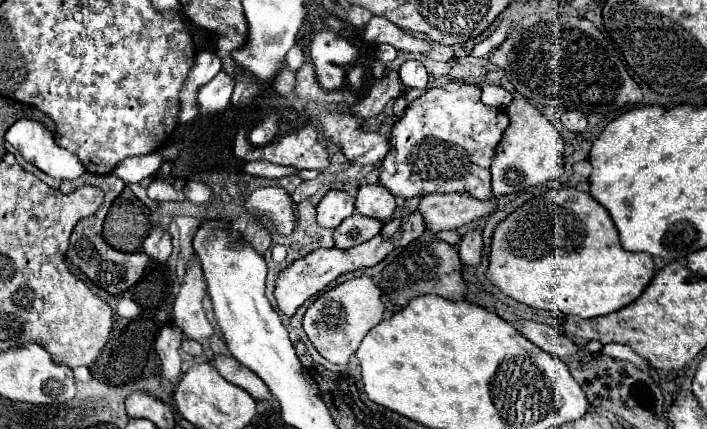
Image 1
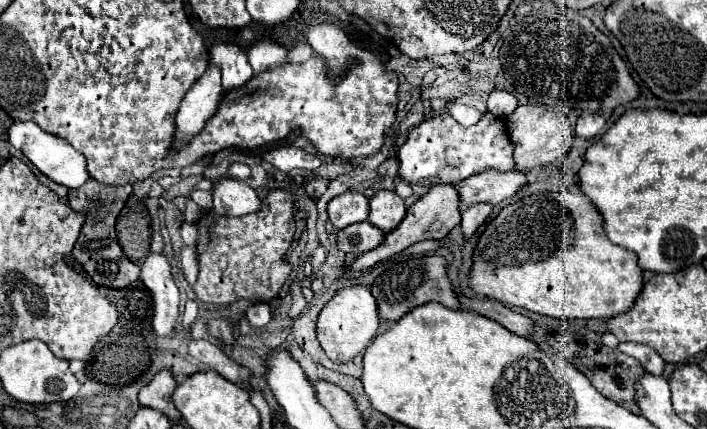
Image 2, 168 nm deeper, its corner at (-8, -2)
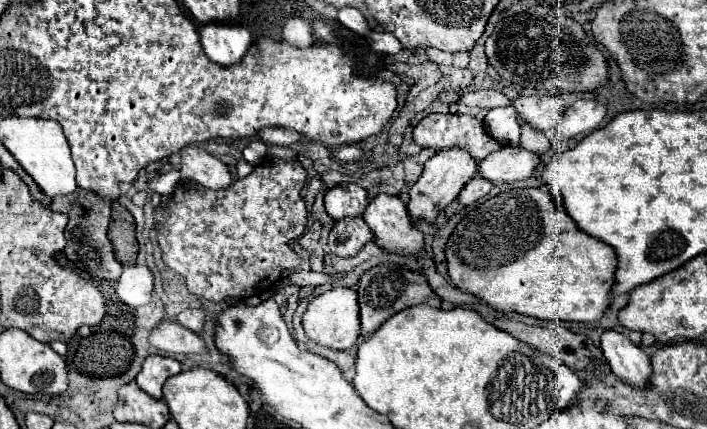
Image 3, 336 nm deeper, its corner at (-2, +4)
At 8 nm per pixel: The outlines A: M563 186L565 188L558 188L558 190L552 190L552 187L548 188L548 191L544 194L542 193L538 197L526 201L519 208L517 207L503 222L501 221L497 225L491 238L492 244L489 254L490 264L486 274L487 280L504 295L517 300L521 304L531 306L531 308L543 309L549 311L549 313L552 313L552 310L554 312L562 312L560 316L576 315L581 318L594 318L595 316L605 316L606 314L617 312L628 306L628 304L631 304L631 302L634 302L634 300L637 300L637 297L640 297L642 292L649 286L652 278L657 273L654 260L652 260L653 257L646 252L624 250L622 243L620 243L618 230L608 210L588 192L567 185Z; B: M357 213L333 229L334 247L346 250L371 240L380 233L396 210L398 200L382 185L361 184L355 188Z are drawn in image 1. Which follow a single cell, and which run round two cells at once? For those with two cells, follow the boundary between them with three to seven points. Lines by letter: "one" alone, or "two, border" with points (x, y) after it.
A: one
B: two, border (357, 213), (376, 217), (385, 222)

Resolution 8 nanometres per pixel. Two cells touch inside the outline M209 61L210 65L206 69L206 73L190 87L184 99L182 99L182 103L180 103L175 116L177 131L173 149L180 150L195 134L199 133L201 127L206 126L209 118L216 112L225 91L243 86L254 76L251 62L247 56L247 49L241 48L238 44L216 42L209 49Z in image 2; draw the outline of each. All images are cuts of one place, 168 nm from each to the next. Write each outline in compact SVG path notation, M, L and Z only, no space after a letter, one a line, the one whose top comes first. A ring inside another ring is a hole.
M216 42L209 49L210 65L217 66L221 72L223 91L243 86L254 76L254 71L247 56L247 49L238 44Z
M209 65L206 73L194 83L182 99L175 116L176 136L173 149L180 150L189 142L209 118L216 112L224 91L221 86L221 72L217 66Z

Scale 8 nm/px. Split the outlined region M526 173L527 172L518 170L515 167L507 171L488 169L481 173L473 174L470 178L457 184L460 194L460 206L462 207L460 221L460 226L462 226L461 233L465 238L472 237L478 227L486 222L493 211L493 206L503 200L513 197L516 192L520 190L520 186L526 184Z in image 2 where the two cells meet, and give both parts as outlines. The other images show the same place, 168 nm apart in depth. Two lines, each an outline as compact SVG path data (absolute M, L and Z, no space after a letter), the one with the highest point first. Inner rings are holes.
M514 167L507 171L488 169L473 174L457 184L460 206L467 208L473 206L473 203L488 203L493 207L513 197L520 186L526 184L526 173Z
M473 203L473 206L462 208L461 211L461 233L465 238L472 237L478 227L486 222L493 208L488 203Z

